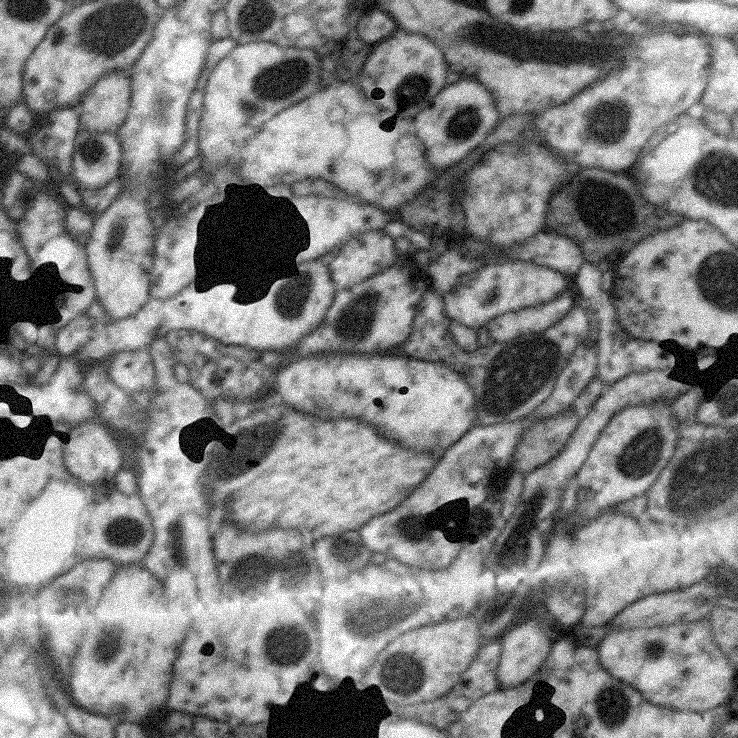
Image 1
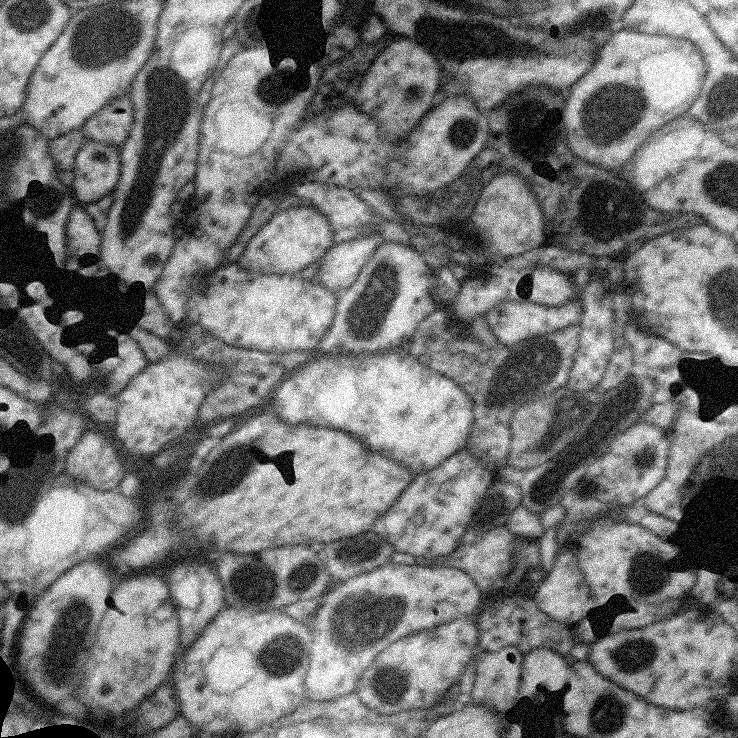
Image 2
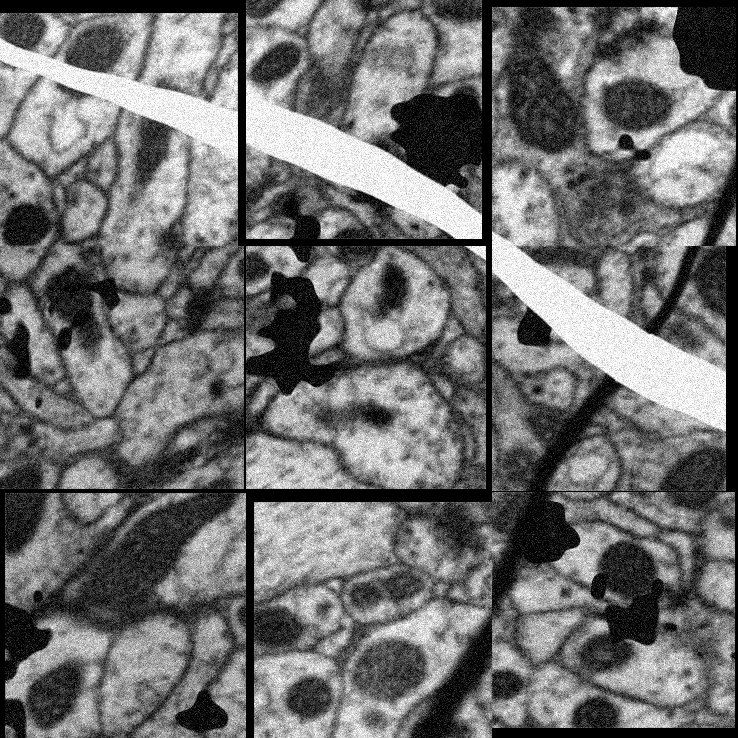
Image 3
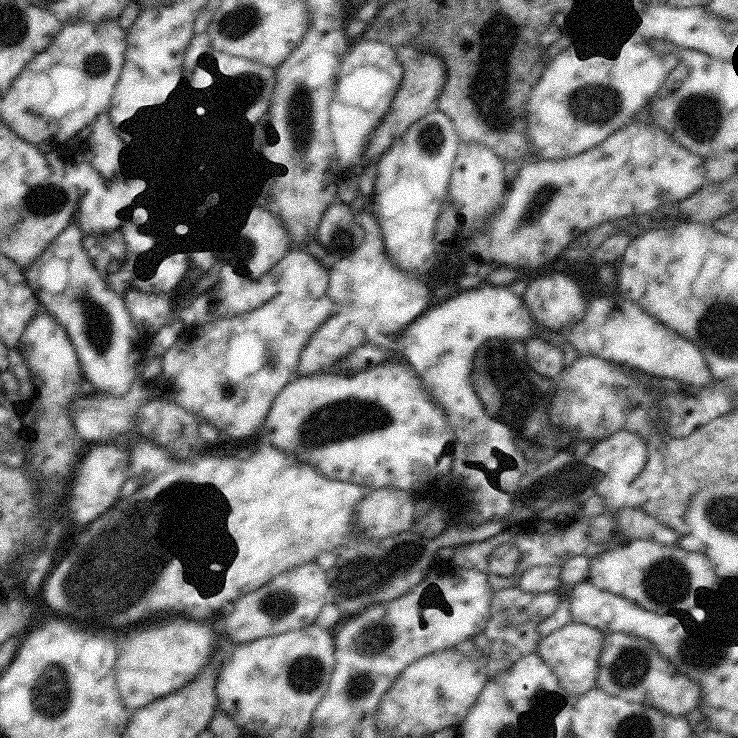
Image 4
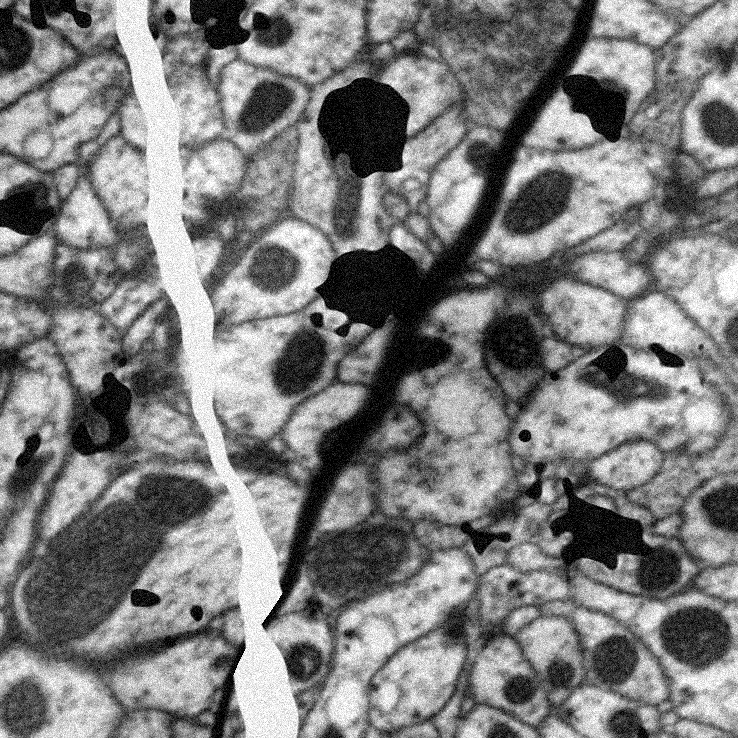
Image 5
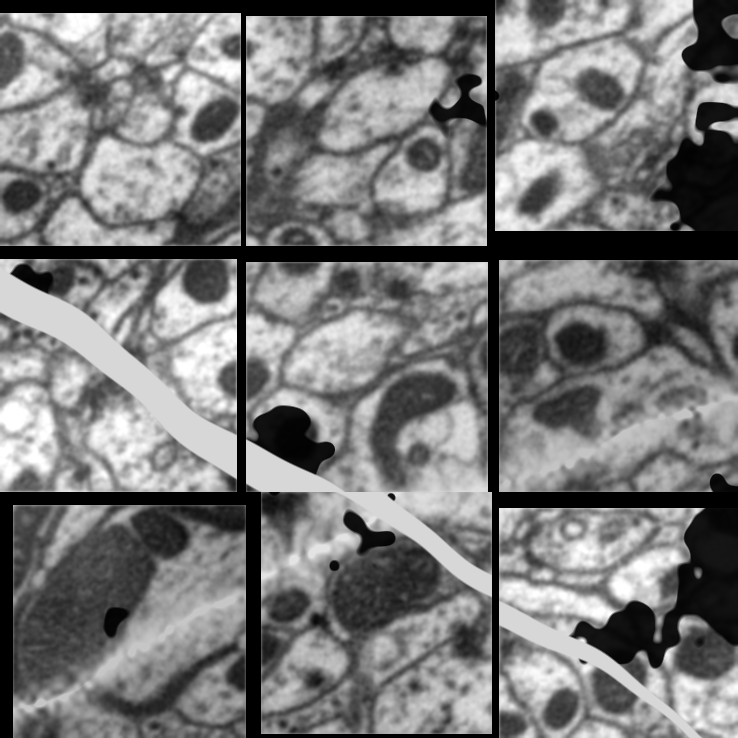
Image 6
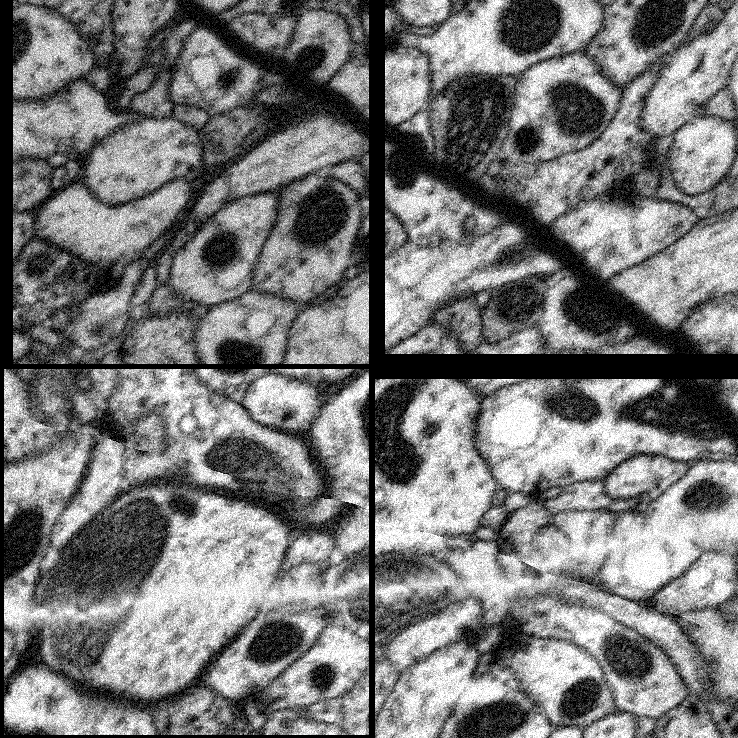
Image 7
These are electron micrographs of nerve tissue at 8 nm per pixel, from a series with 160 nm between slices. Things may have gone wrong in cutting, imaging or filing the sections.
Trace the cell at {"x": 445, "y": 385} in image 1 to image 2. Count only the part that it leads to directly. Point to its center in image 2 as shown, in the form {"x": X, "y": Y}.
{"x": 397, "y": 407}

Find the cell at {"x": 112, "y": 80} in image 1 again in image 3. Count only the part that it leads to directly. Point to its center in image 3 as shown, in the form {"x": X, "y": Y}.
{"x": 101, "y": 170}

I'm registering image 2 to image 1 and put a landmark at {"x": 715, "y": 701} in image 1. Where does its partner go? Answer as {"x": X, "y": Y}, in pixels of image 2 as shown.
{"x": 706, "y": 702}

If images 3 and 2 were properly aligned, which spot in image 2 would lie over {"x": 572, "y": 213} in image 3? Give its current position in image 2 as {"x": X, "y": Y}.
{"x": 547, "y": 222}

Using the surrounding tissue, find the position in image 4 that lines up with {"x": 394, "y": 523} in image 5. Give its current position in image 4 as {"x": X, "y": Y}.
{"x": 412, "y": 545}

